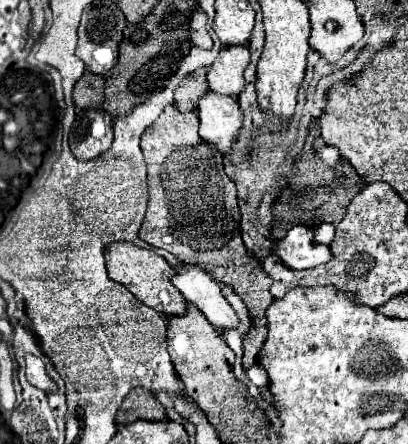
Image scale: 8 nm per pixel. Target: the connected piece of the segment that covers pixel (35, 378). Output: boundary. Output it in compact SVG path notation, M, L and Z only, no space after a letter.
M32 354L26 356L26 378L32 386L40 388L42 392L54 392L56 390L56 382L48 376L46 366L38 356L32 356Z

